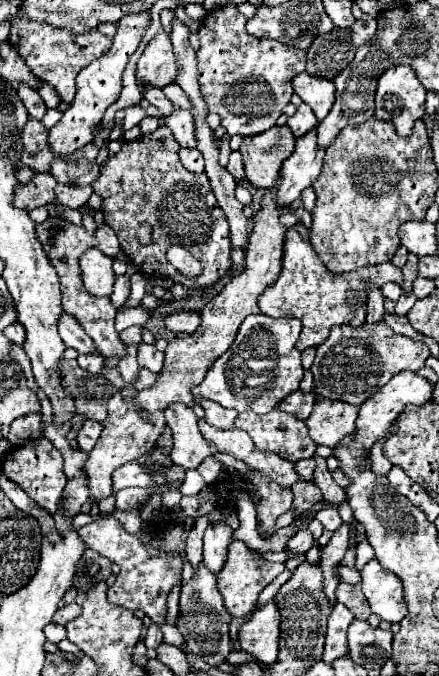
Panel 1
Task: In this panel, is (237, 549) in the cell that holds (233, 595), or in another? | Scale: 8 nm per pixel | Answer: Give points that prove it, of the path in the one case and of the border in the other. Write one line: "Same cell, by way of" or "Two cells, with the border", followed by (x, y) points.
Same cell, by way of (237, 572)

